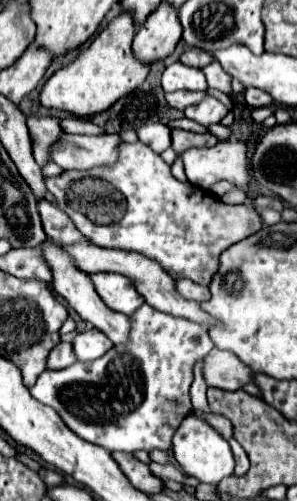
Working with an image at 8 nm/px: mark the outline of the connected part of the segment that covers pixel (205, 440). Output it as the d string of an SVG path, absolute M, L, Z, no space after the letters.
M188 415L176 429L172 439L172 453L174 453L174 459L182 465L184 473L190 477L196 477L202 483L218 485L222 479L234 475L236 463L234 463L234 455L228 441L222 439L206 421L194 415Z

